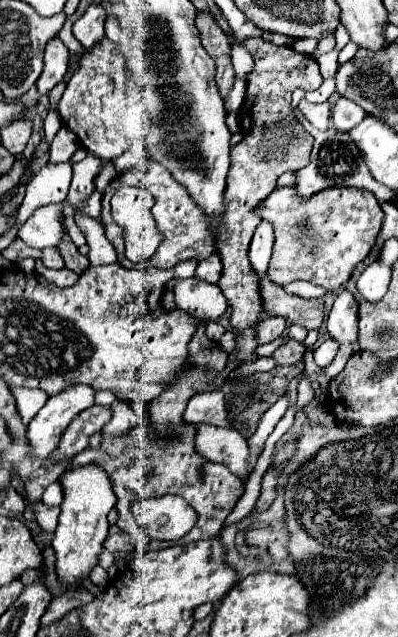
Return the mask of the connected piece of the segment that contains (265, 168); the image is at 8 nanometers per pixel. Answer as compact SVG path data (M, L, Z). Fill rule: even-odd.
M260 37L244 39L242 47L246 47L254 57L254 69L248 73L246 81L246 99L240 107L240 125L244 131L244 139L236 143L230 151L232 165L224 191L224 213L220 215L216 225L216 251L224 267L218 287L232 307L230 325L236 331L234 359L238 367L258 359L256 327L258 315L264 309L260 303L260 281L248 261L250 239L254 235L254 229L262 221L254 213L254 207L262 199L266 199L272 189L276 189L276 181L282 173L296 171L308 165L314 137L294 117L290 107L290 95L294 89L312 91L322 85L322 75L312 55L298 53L292 47L278 47Z

